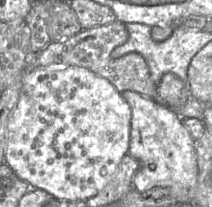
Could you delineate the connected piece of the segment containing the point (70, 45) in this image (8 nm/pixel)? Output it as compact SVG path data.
M115 21L104 26L82 29L71 38L60 42L50 42L42 51L33 57L30 67L46 67L52 64L65 64L86 68L96 75L107 79L119 92L134 91L152 99L157 98L157 86L153 82L148 65L144 58L136 52L128 53L119 58L111 56L117 46L124 44L129 33L124 23Z

